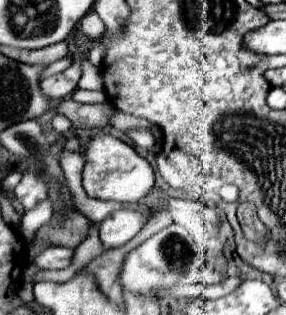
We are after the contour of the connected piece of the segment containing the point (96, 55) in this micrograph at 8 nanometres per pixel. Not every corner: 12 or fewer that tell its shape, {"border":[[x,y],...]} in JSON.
{"border":[[99,39],[87,59],[101,67],[105,55],[105,39]]}

